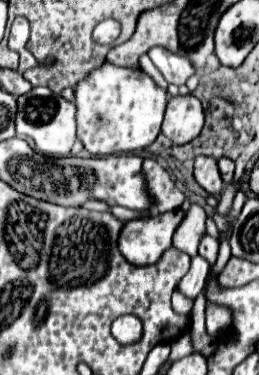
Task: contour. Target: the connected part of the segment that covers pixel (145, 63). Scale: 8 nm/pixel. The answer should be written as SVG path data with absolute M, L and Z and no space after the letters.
M145 54L140 58L140 67L153 78L157 85L167 90L168 83L166 82L162 74L159 72L159 70L154 66L148 54Z

